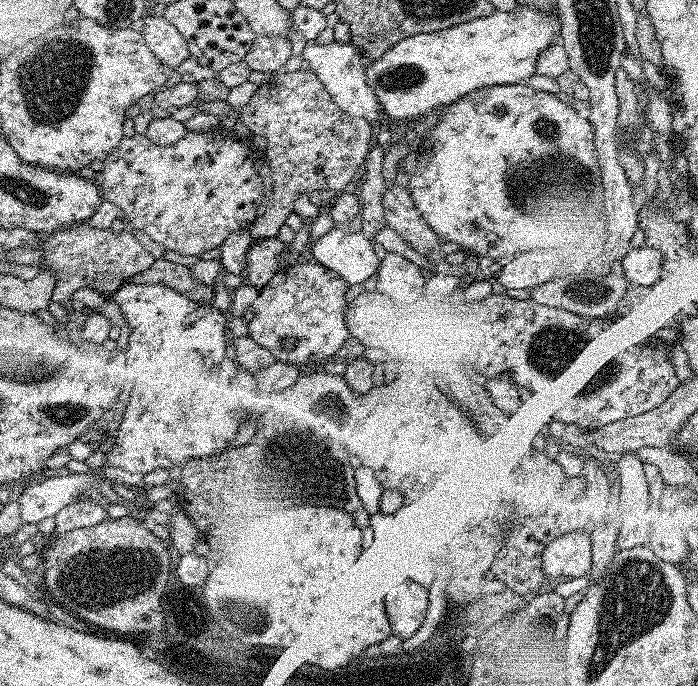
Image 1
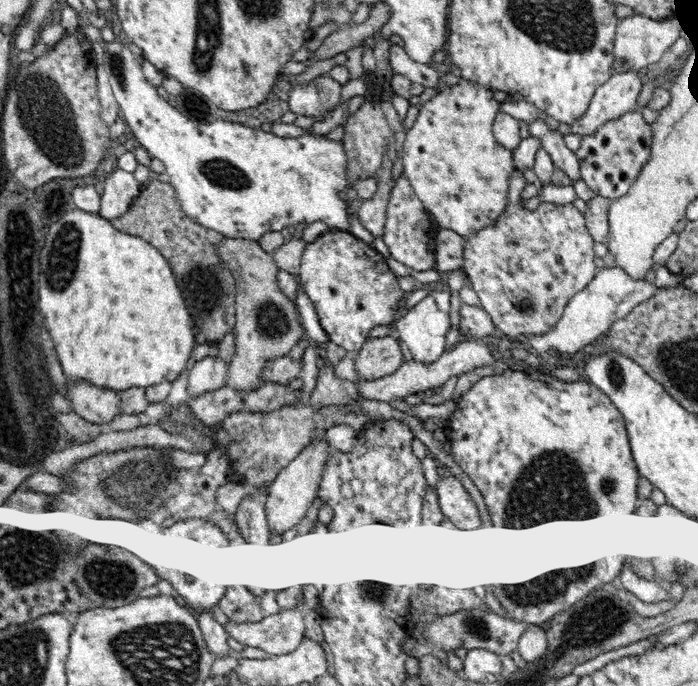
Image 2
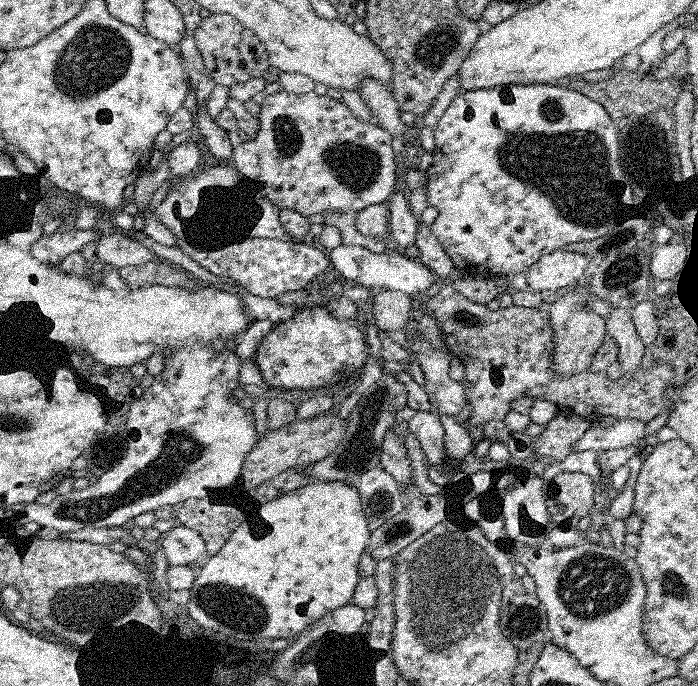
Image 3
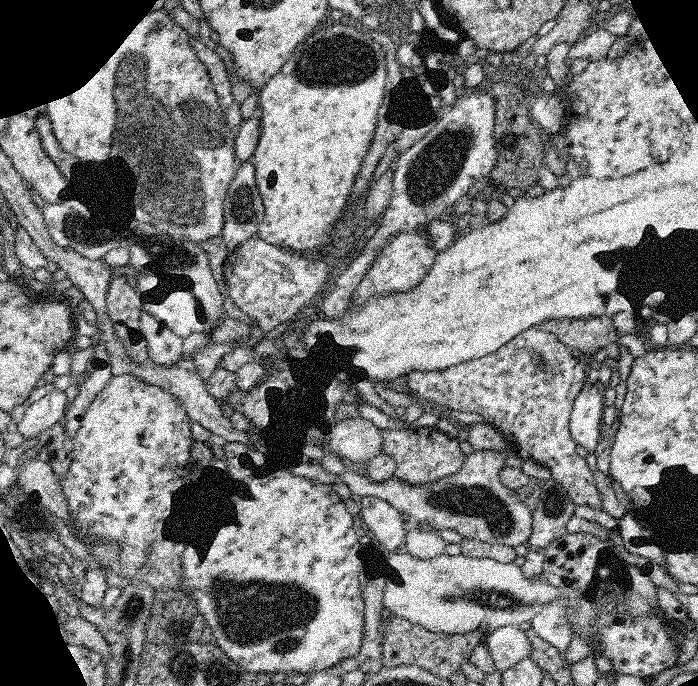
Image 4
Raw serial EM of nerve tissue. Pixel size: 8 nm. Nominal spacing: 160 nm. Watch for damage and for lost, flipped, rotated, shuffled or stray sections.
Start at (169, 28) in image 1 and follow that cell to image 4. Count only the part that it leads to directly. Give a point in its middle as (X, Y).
(694, 569)

